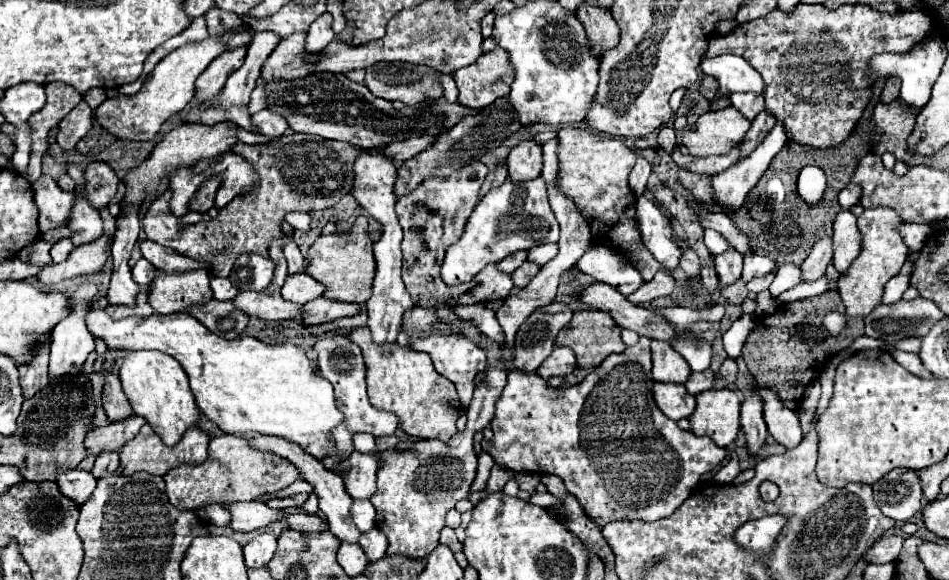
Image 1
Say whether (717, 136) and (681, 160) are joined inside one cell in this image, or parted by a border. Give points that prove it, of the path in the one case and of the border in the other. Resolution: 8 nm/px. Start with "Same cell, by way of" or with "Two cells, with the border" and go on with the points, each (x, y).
Two cells, with the border (690, 154), (698, 158), (724, 155), (727, 154), (735, 145), (741, 144)

